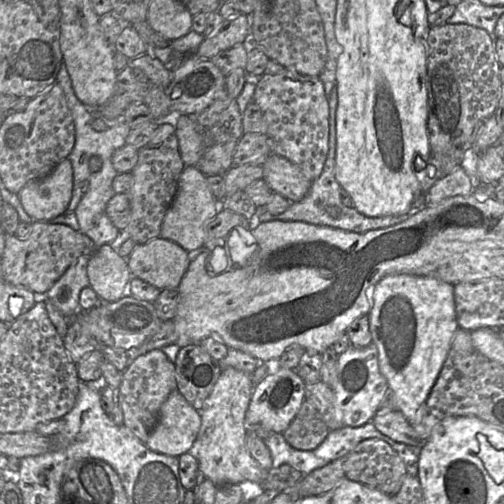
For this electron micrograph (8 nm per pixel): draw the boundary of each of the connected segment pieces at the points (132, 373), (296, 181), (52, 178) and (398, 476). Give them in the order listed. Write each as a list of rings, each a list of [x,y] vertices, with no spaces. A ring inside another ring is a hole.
[[[155,349],[130,362],[122,373],[122,382],[116,390],[124,425],[146,444],[160,415],[160,409],[172,391],[177,389],[176,367],[161,349]]]
[[[272,153],[262,164],[263,180],[268,184],[274,193],[279,193],[288,199],[291,203],[303,199],[310,190],[312,181],[310,181],[299,167],[294,165],[286,158]]]
[[[67,157],[46,177],[27,183],[18,193],[23,209],[33,220],[50,221],[65,214],[73,191],[73,168]]]
[[[367,439],[346,456],[346,478],[394,497],[407,470],[399,454],[385,441]]]

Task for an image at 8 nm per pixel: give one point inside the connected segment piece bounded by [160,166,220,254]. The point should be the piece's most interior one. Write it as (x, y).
(194, 206)

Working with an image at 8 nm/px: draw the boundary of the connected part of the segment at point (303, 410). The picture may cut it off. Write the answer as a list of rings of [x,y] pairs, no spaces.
[[[305,399],[297,415],[282,434],[294,449],[313,451],[324,442],[329,431],[320,412]]]

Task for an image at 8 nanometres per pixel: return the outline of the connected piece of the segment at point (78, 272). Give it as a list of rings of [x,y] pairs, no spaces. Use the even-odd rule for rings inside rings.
[[[91,255],[80,256],[54,283],[54,285],[47,291],[49,300],[54,306],[68,319],[73,318],[80,311],[79,295],[83,288],[89,286],[89,279],[87,276],[87,266]]]

